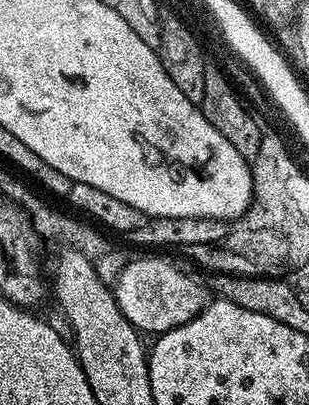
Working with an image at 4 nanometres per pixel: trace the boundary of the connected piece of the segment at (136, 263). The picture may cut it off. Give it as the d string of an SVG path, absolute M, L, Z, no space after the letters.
M161 255L142 256L139 260L130 260L121 265L120 271L113 281L112 291L124 318L139 333L154 332L161 334L176 326L184 326L192 318L196 318L206 309L208 288L205 283L193 280L186 272L181 272L174 264L161 260Z

